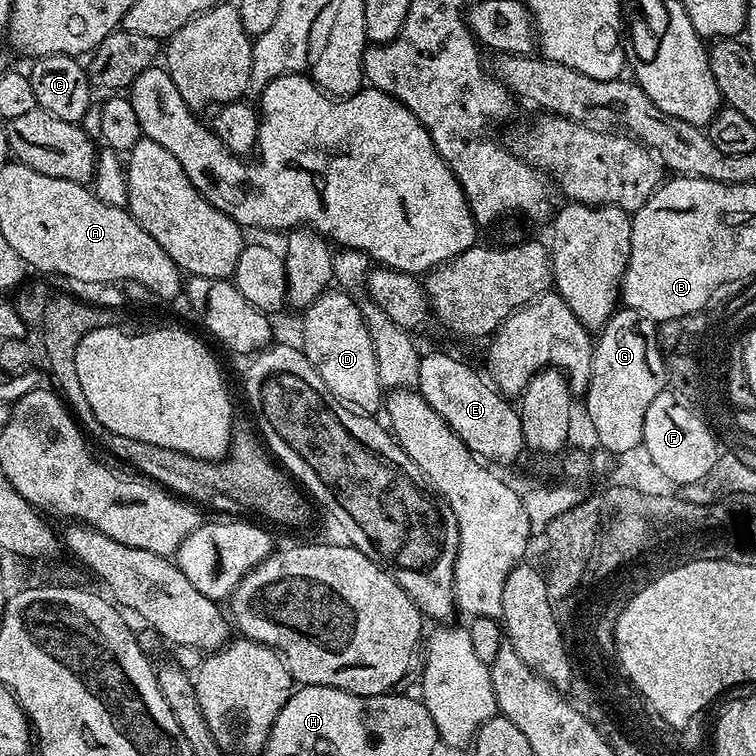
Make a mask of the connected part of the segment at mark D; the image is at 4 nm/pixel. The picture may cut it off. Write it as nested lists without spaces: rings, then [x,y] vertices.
[[[329,290],[303,311],[301,351],[314,366],[337,400],[349,407],[375,415],[384,401],[378,376],[375,348],[355,299],[340,290]]]

